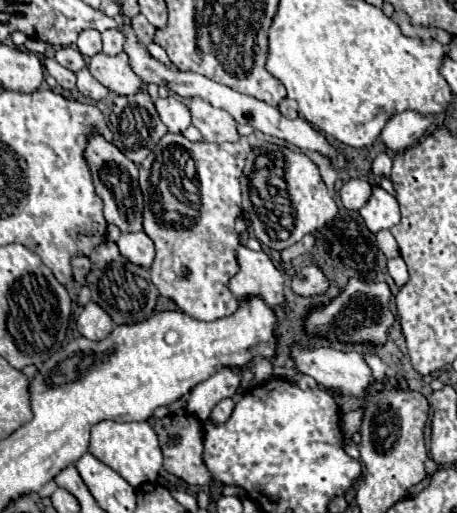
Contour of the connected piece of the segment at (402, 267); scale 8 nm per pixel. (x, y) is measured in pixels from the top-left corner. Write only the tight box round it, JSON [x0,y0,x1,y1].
[388,256,410,288]

